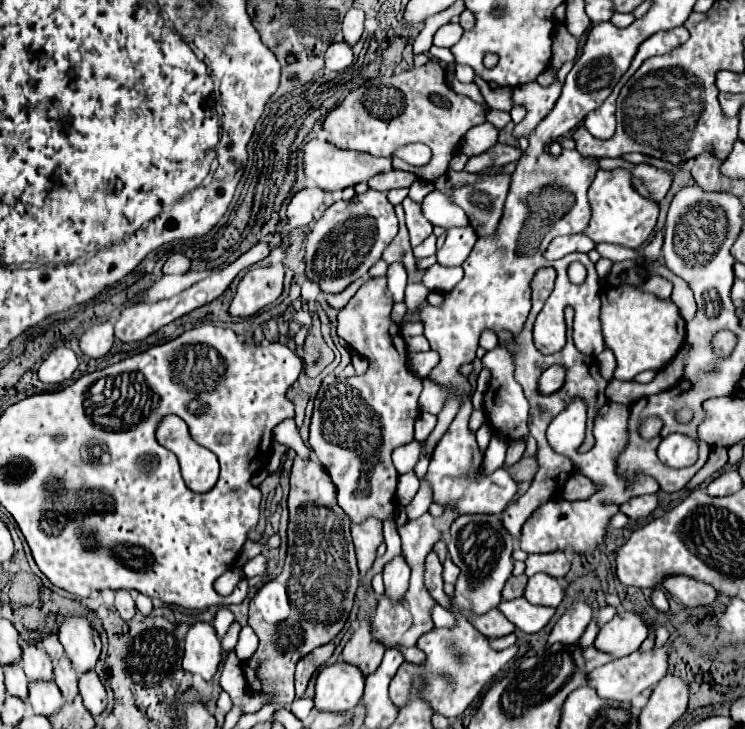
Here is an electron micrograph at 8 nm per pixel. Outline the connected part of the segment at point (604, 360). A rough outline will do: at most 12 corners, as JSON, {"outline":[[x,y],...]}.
{"outline":[[608,348],[598,356],[600,376],[610,382],[616,358]]}

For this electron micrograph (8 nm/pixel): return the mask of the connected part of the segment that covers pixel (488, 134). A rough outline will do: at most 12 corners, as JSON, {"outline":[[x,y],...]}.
{"outline":[[478,124],[463,137],[461,152],[471,157],[498,142],[498,128]]}

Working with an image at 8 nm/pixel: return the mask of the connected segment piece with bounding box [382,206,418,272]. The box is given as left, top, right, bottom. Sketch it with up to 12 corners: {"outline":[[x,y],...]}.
{"outline":[[396,206],[400,232],[384,250],[386,264],[402,262],[416,272],[416,258],[408,242],[404,210]]}

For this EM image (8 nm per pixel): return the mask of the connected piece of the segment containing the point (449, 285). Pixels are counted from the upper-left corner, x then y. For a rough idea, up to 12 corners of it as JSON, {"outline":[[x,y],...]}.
{"outline":[[434,264],[422,284],[430,292],[450,292],[462,280],[462,266]]}

